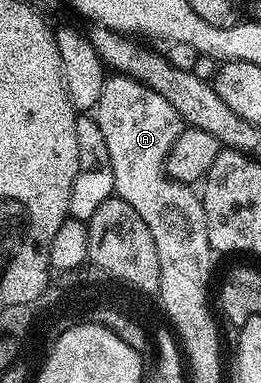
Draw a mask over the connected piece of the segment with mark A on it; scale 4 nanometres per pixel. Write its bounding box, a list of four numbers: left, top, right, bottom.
[93,74,216,337]

